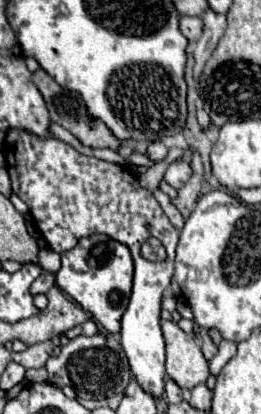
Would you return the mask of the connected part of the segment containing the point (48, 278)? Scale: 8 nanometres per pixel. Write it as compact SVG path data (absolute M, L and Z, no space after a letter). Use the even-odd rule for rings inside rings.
M42 272L36 280L34 280L34 284L32 284L32 288L30 288L30 292L36 296L36 294L46 294L52 286L56 284L56 274L52 274L52 272Z

